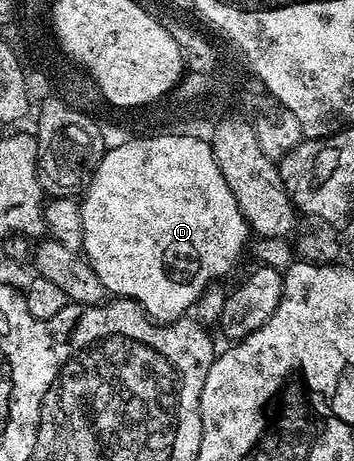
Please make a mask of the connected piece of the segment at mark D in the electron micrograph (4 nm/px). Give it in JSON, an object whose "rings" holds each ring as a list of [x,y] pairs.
{"rings":[[[186,131],[177,138],[158,138],[155,141],[139,139],[115,149],[106,149],[81,194],[79,209],[82,224],[81,252],[90,262],[92,271],[100,275],[100,283],[104,283],[107,294],[115,298],[127,297],[130,301],[134,301],[155,323],[169,323],[187,316],[193,310],[196,299],[200,299],[200,295],[207,287],[215,284],[219,279],[226,279],[222,277],[228,276],[237,267],[238,260],[241,259],[242,252],[247,252],[248,242],[252,237],[252,230],[236,203],[236,195],[232,195],[228,183],[224,183],[224,175],[220,175],[220,167],[216,163],[209,140],[201,141],[198,137],[190,137],[190,133]]]}

